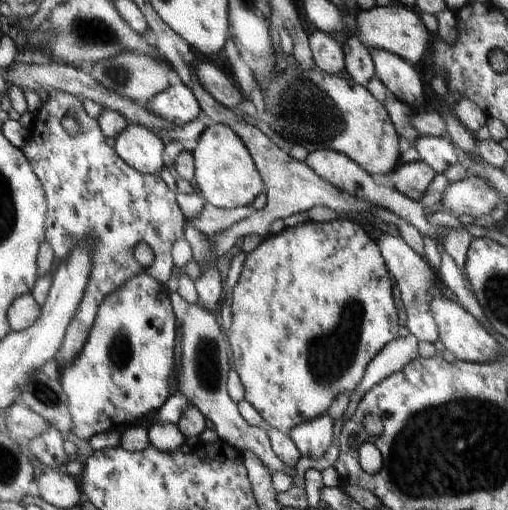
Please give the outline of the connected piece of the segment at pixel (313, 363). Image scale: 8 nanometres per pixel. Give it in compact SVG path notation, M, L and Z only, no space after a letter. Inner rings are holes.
M341 216L324 223L309 220L294 227L285 227L279 234L265 237L253 251L246 254L243 269L233 289L232 299L232 322L227 339L233 368L239 374L245 391L244 399L261 414L269 427L276 428L286 435L292 428L323 415L335 397L355 391L363 380L363 375L371 360L390 342L399 338L397 309L395 309L391 294L389 271L379 245L369 237L361 225L353 223L351 217L348 218L348 216Z

